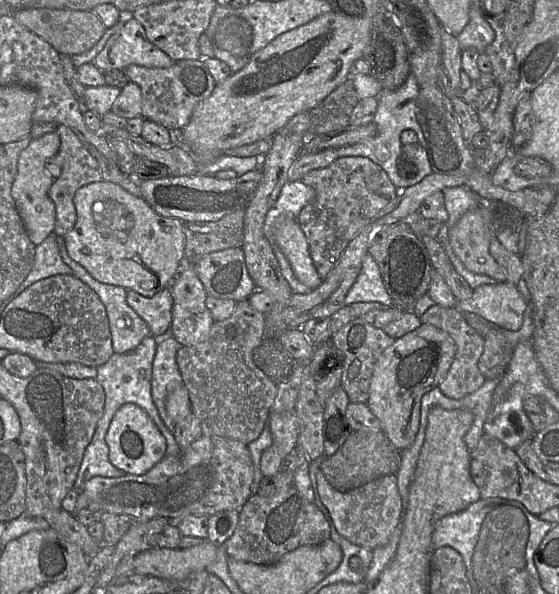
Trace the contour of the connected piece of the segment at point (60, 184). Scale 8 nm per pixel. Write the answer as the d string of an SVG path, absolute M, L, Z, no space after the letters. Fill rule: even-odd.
M58 125L55 130L60 136L60 148L57 153L61 158L61 175L53 181L49 190L49 197L54 202L56 219L54 233L56 236L64 237L75 225L77 215L73 202L75 192L90 183L102 180L101 169L98 161L83 146L77 135L66 125Z

